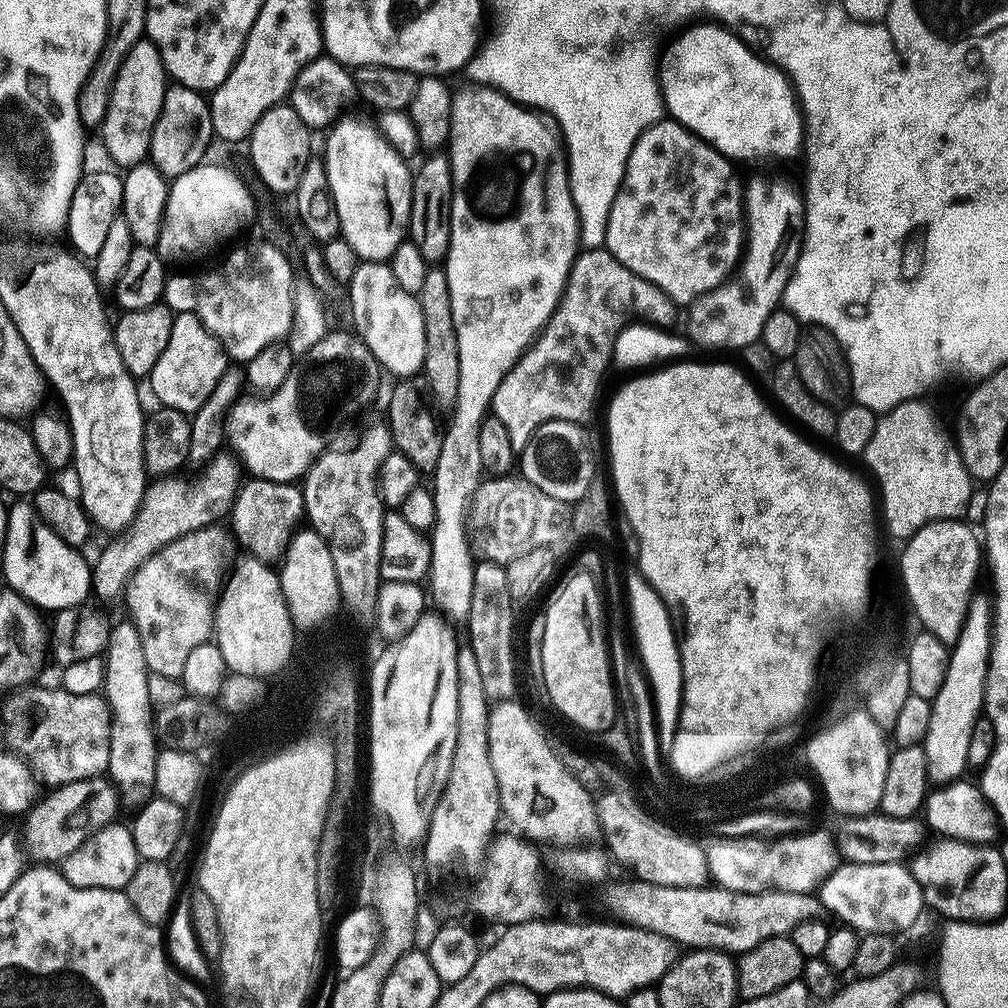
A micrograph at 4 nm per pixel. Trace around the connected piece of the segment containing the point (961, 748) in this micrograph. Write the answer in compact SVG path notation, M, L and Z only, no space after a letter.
M969 603L968 617L964 629L960 632L950 652L946 682L942 682L942 690L931 700L932 713L930 714L930 730L926 730L923 742L926 754L926 770L929 781L936 786L945 786L953 781L959 781L968 768L968 747L970 746L970 730L974 730L974 722L984 712L984 679L988 676L988 654L990 651L990 608L984 604Z

